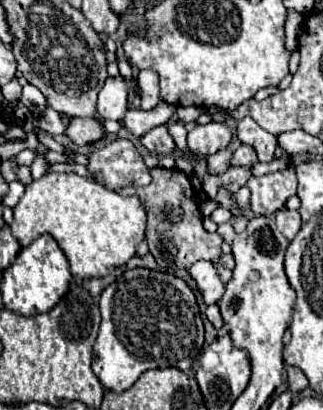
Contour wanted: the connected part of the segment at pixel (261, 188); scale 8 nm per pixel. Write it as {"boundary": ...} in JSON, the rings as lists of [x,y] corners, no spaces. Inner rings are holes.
{"boundary":[[[291,167],[261,177],[251,176],[248,189],[252,191],[252,213],[266,217],[274,215],[276,211],[284,209],[288,197],[297,194],[297,187],[296,173]]]}

